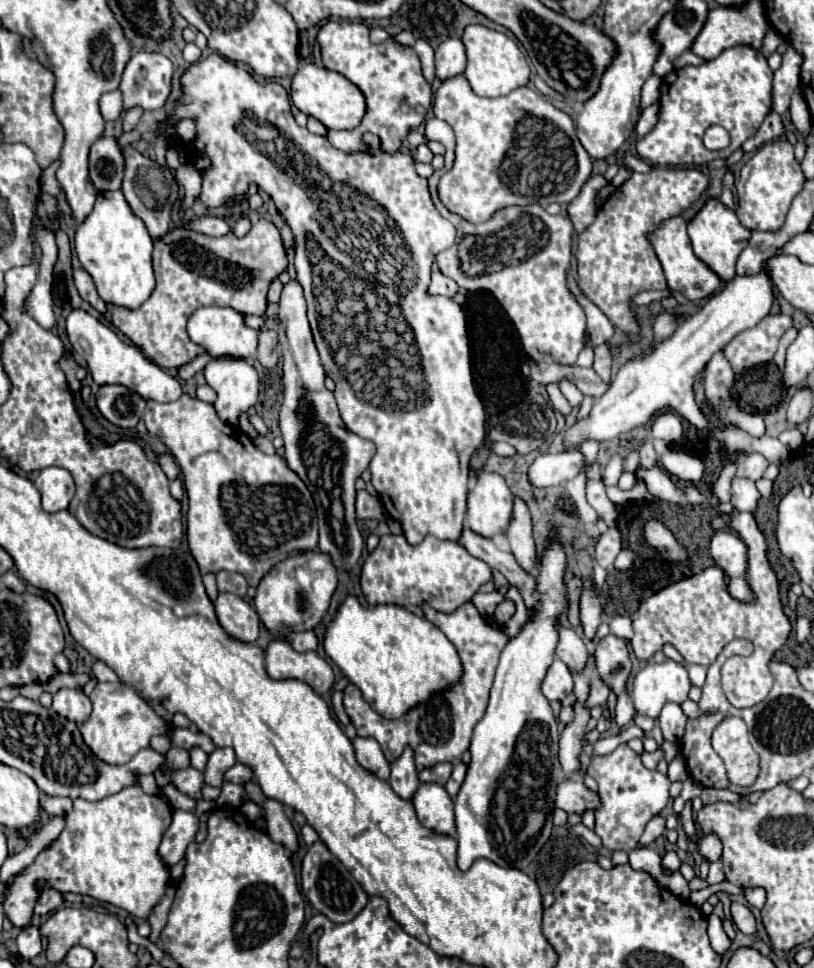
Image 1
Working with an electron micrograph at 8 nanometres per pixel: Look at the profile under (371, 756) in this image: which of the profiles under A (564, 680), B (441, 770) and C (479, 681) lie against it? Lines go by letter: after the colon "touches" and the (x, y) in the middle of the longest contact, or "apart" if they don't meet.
A: apart
B: apart
C: touches (378, 743)

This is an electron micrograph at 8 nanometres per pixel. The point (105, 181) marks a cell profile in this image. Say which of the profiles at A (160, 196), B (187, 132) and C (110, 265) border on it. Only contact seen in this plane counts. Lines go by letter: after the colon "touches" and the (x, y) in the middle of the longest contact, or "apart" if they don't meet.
A: touches (124, 167)
B: apart
C: touches (109, 190)

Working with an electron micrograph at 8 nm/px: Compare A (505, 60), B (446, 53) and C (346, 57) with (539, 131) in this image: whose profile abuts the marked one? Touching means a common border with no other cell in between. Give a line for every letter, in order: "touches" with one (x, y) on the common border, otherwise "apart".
A: touches (486, 96)
B: touches (452, 76)
C: touches (432, 100)

